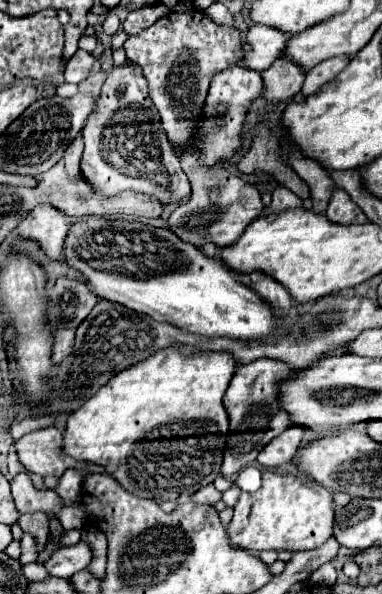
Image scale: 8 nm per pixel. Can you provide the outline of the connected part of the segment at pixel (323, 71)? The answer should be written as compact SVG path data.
M337 56L337 58L329 58L321 64L317 64L315 68L311 68L305 74L305 82L303 82L303 96L309 96L313 92L317 92L325 82L333 80L333 76L337 76L337 72L341 72L341 68L345 68L345 64L349 64L347 56Z

